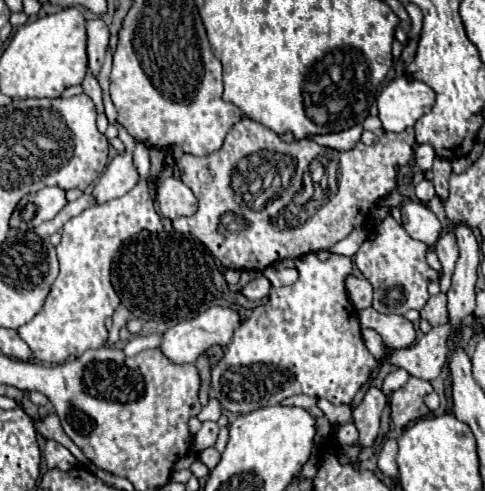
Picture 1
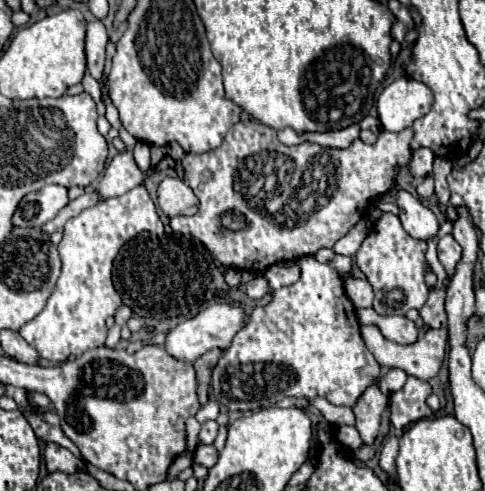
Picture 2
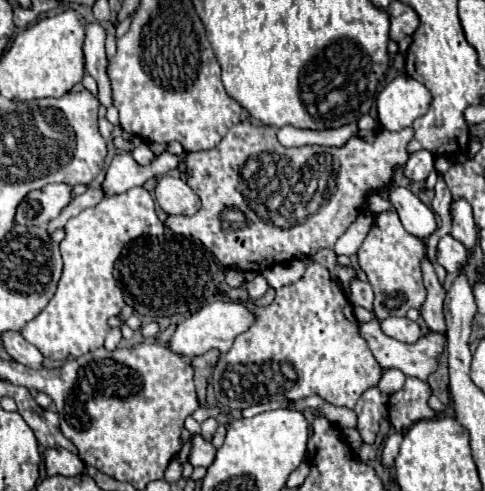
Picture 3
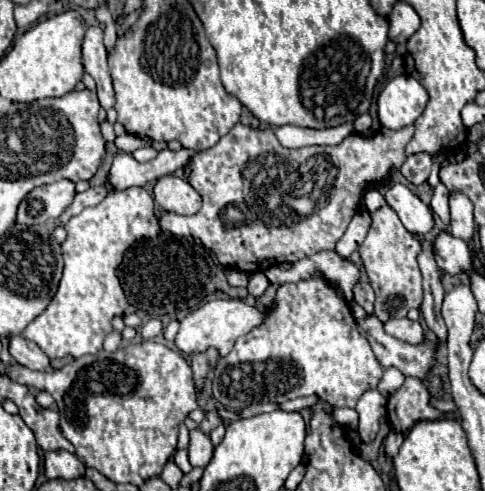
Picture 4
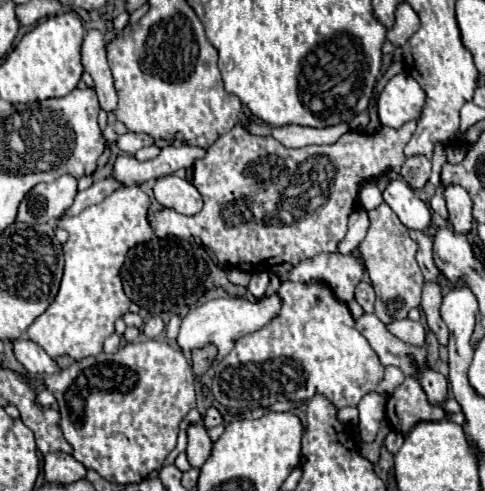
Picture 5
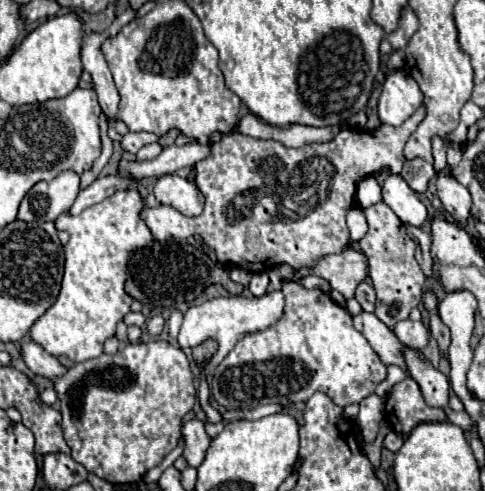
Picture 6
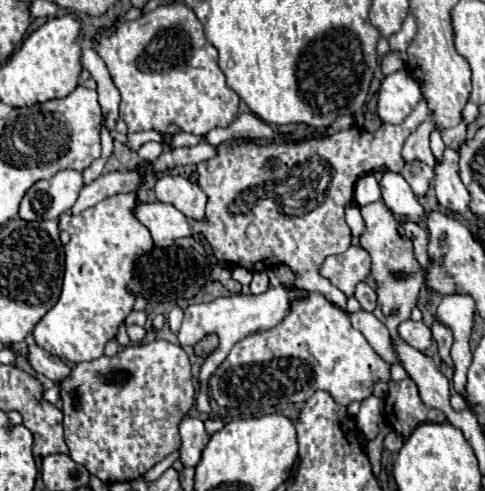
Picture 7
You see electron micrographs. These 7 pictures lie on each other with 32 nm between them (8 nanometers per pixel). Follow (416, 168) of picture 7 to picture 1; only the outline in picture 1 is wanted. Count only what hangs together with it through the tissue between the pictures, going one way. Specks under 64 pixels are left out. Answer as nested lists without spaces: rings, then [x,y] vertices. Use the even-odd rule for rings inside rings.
[[[420,144],[418,150],[416,150],[416,164],[414,164],[414,168],[416,168],[418,172],[426,172],[426,170],[432,168],[434,158],[436,158],[434,148],[432,148],[430,144]]]

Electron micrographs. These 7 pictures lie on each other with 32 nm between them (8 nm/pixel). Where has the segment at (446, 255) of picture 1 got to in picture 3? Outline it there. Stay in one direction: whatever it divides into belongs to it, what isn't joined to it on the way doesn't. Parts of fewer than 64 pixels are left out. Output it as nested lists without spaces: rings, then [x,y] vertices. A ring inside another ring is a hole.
[[[444,236],[438,242],[438,262],[446,272],[458,272],[466,264],[466,248],[452,236]]]

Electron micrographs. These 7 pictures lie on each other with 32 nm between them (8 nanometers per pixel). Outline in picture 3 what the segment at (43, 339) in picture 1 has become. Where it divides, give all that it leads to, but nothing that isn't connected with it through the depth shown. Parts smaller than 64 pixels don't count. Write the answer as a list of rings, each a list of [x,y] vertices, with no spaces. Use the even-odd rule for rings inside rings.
[[[138,144],[138,146],[132,150],[132,156],[134,156],[134,160],[136,160],[140,166],[146,166],[146,164],[152,162],[154,152],[150,150],[148,144]],[[132,188],[120,196],[108,196],[94,208],[86,208],[70,218],[64,226],[66,236],[60,242],[64,270],[58,288],[48,306],[30,320],[20,334],[34,344],[44,358],[60,362],[68,356],[78,358],[84,352],[102,348],[110,330],[108,318],[116,316],[124,306],[122,292],[112,274],[114,262],[130,240],[142,234],[158,234],[162,230],[164,224],[158,220],[152,196],[146,188]]]

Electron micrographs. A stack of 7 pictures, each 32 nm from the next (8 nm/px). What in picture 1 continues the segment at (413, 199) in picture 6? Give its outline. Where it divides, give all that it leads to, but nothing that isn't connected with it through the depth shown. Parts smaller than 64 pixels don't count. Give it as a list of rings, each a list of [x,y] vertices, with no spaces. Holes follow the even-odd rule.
[[[416,200],[404,202],[400,210],[402,210],[404,230],[414,240],[424,242],[428,248],[434,248],[438,238],[440,238],[440,232],[442,232],[442,224],[436,218],[436,214],[428,206],[424,206]]]

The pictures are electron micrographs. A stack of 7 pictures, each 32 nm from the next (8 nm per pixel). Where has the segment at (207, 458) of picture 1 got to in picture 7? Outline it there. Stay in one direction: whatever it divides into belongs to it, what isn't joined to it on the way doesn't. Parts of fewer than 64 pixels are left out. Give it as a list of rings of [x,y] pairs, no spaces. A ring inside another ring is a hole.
[[[184,418],[180,424],[180,436],[180,460],[184,462],[184,466],[196,466],[202,458],[202,450],[210,440],[210,436],[204,430],[204,422],[198,418]]]

